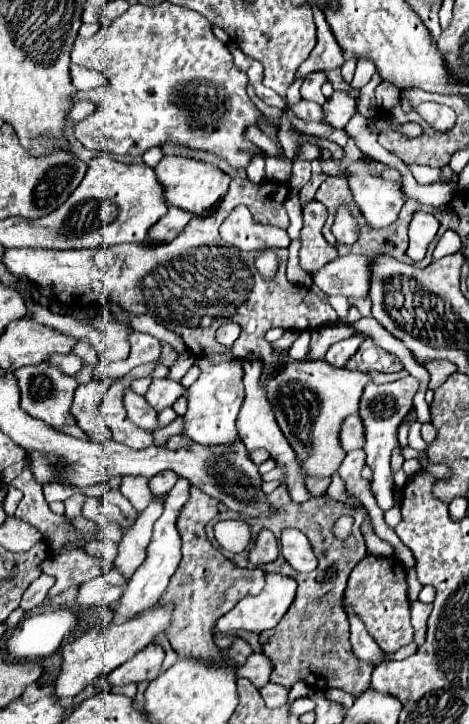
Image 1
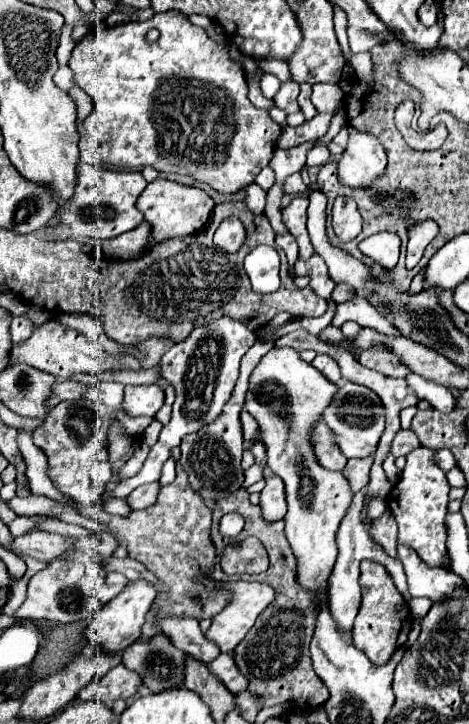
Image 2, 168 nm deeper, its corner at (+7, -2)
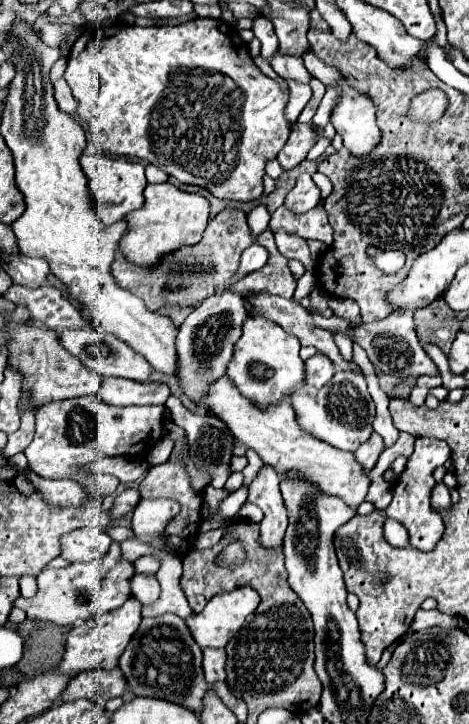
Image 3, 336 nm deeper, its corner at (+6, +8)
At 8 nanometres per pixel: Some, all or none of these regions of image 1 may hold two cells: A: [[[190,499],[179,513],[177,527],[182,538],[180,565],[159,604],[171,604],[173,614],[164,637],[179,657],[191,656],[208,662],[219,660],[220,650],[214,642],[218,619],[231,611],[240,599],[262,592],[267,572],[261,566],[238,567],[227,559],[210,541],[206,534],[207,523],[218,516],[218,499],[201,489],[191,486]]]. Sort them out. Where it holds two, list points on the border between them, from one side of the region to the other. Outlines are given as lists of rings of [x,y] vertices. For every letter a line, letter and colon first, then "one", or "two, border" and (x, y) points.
A: one

